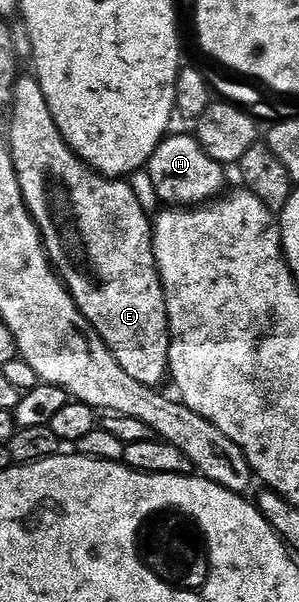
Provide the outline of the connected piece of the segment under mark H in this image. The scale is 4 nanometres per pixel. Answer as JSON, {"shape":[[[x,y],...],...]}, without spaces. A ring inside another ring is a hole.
{"shape":[[[167,135],[152,154],[148,165],[150,180],[166,206],[201,206],[213,201],[226,184],[227,169],[207,154],[193,135]]]}

